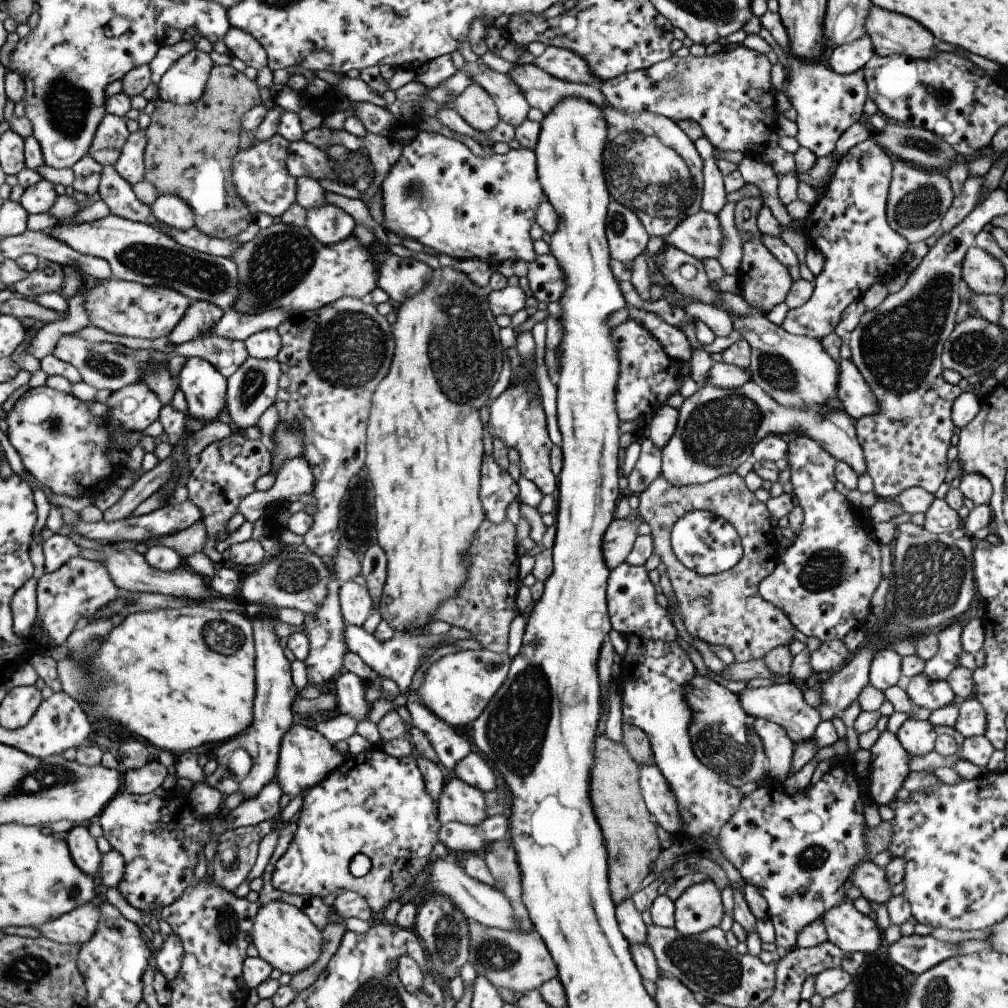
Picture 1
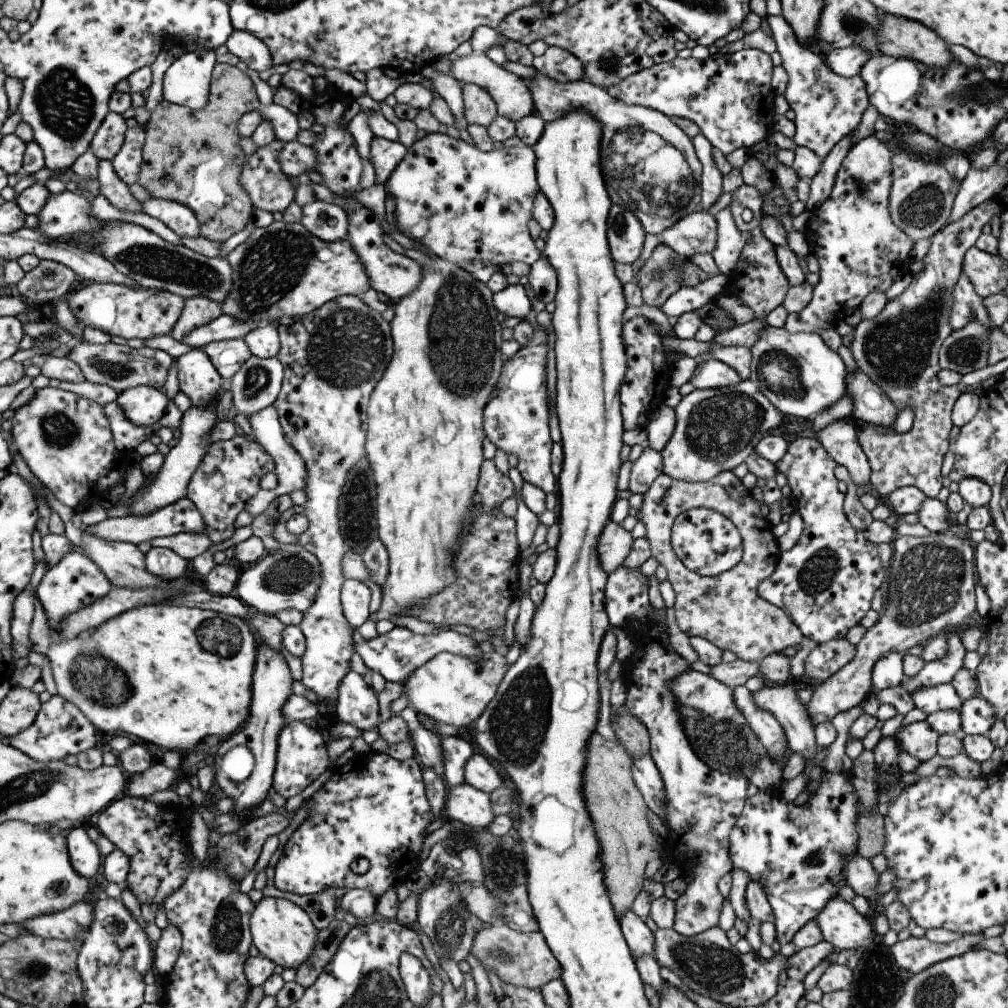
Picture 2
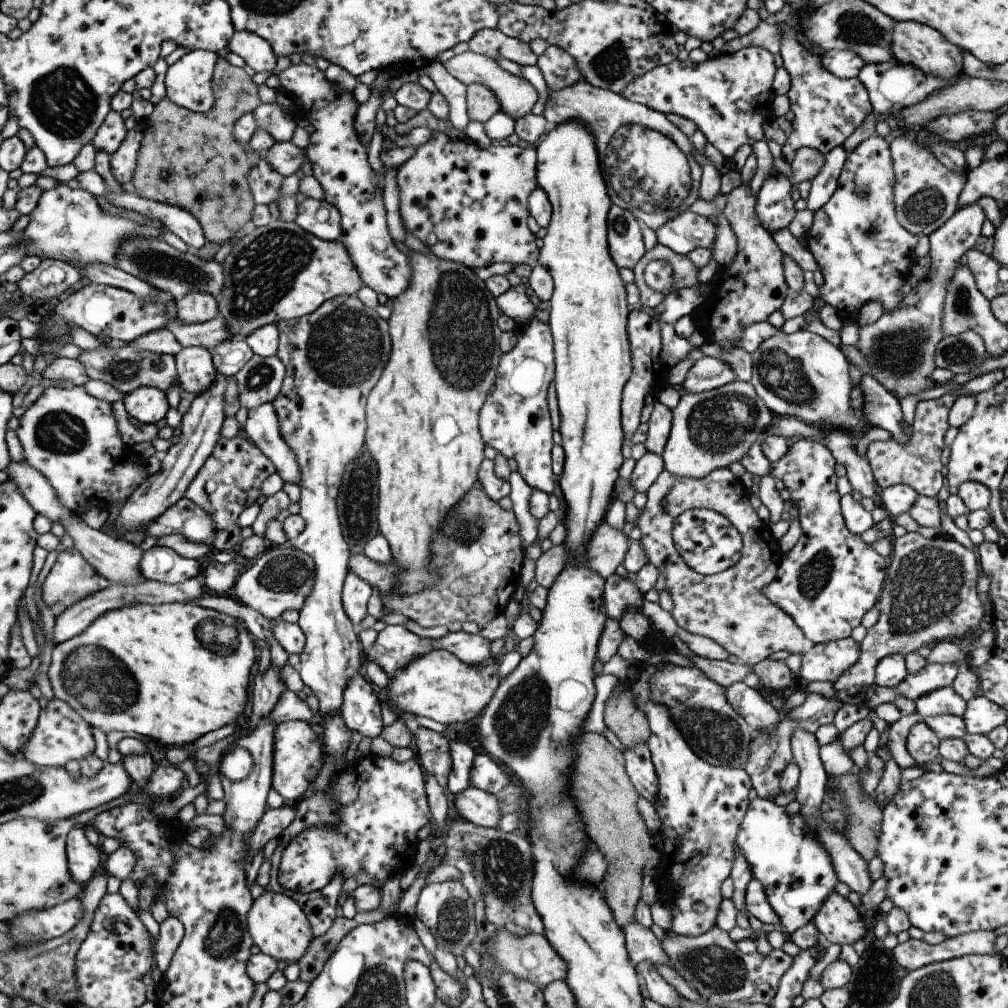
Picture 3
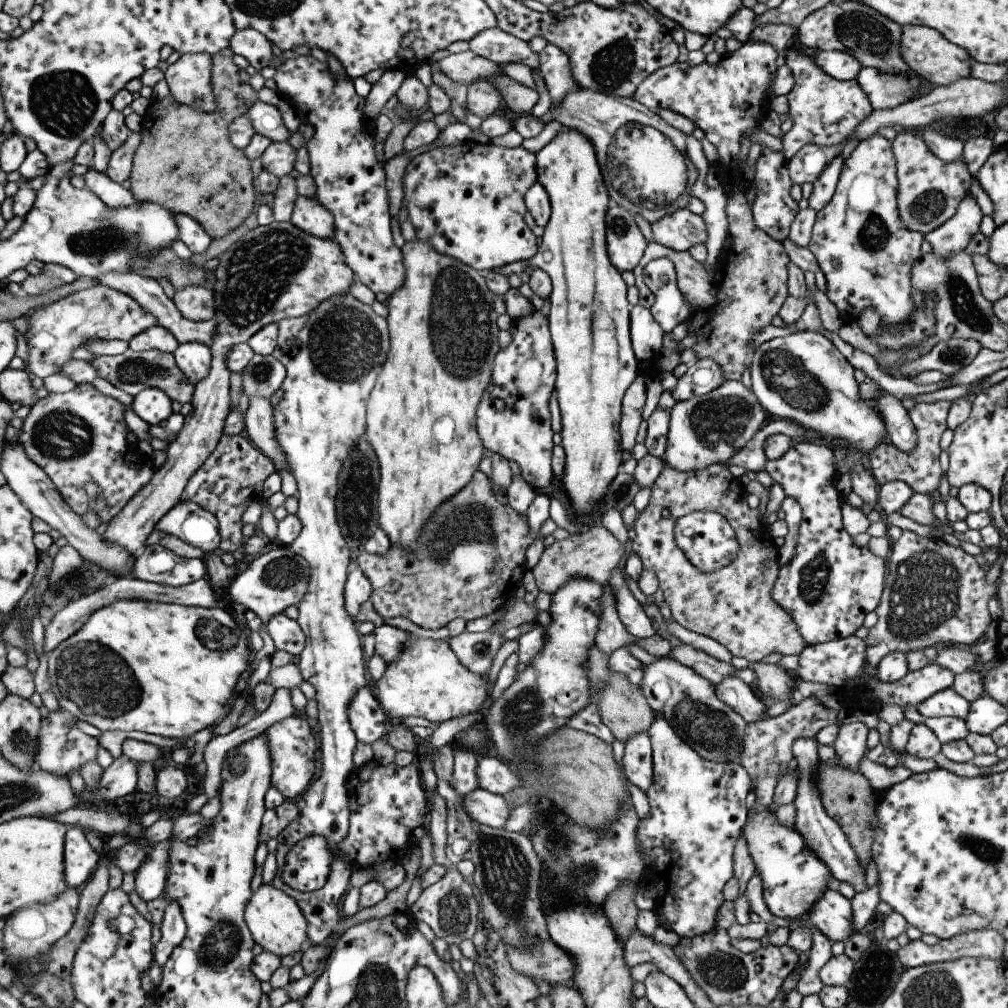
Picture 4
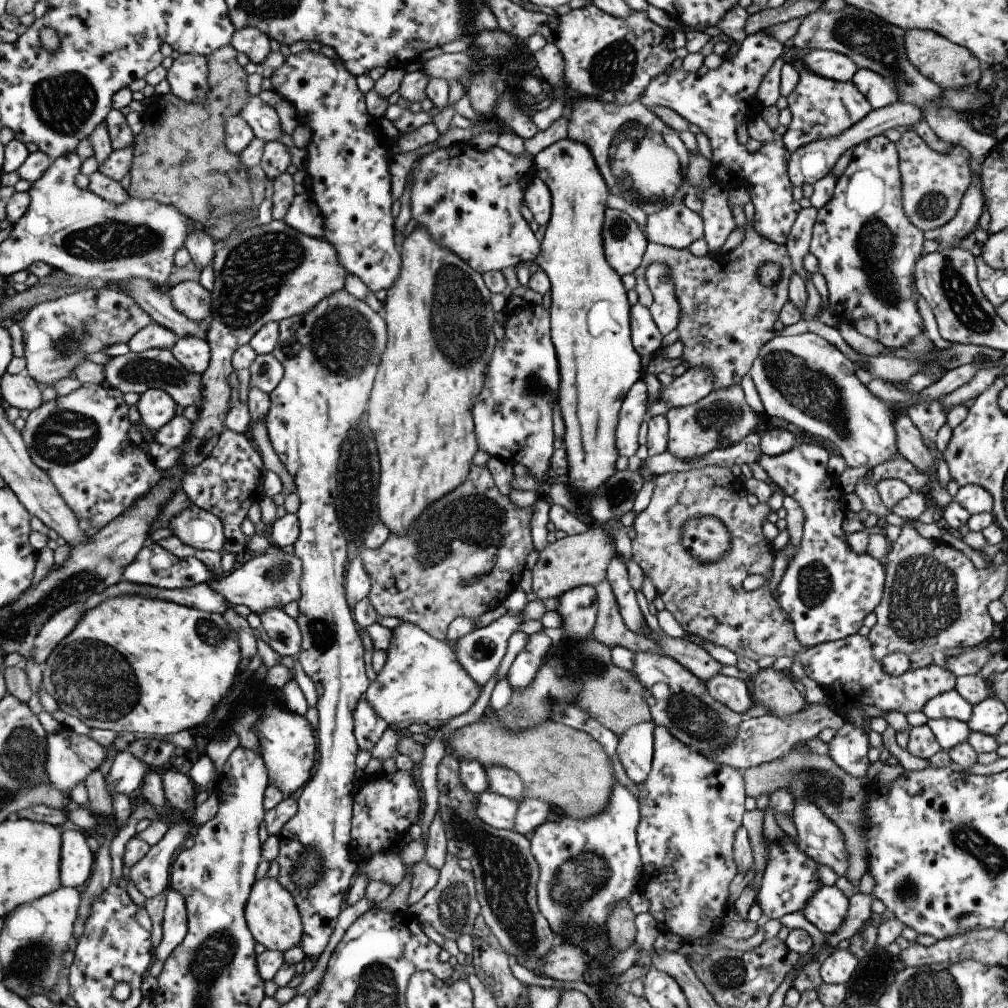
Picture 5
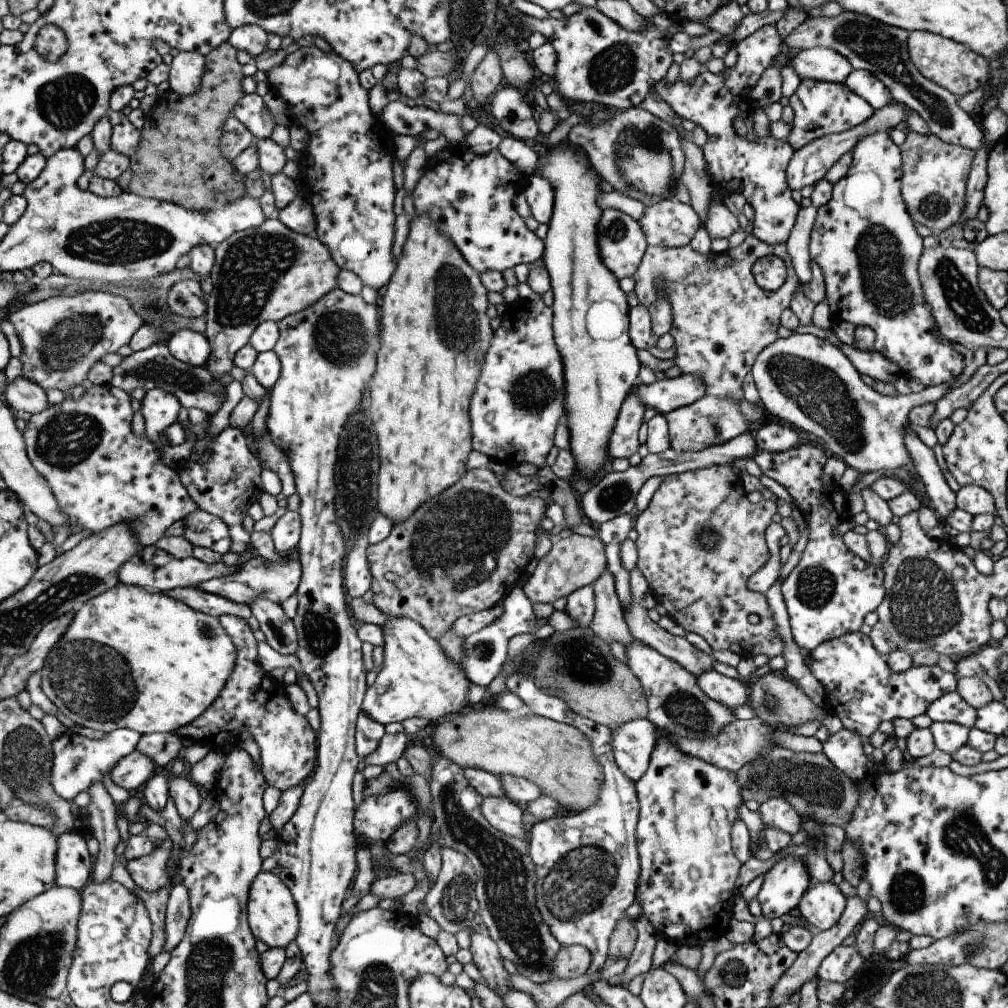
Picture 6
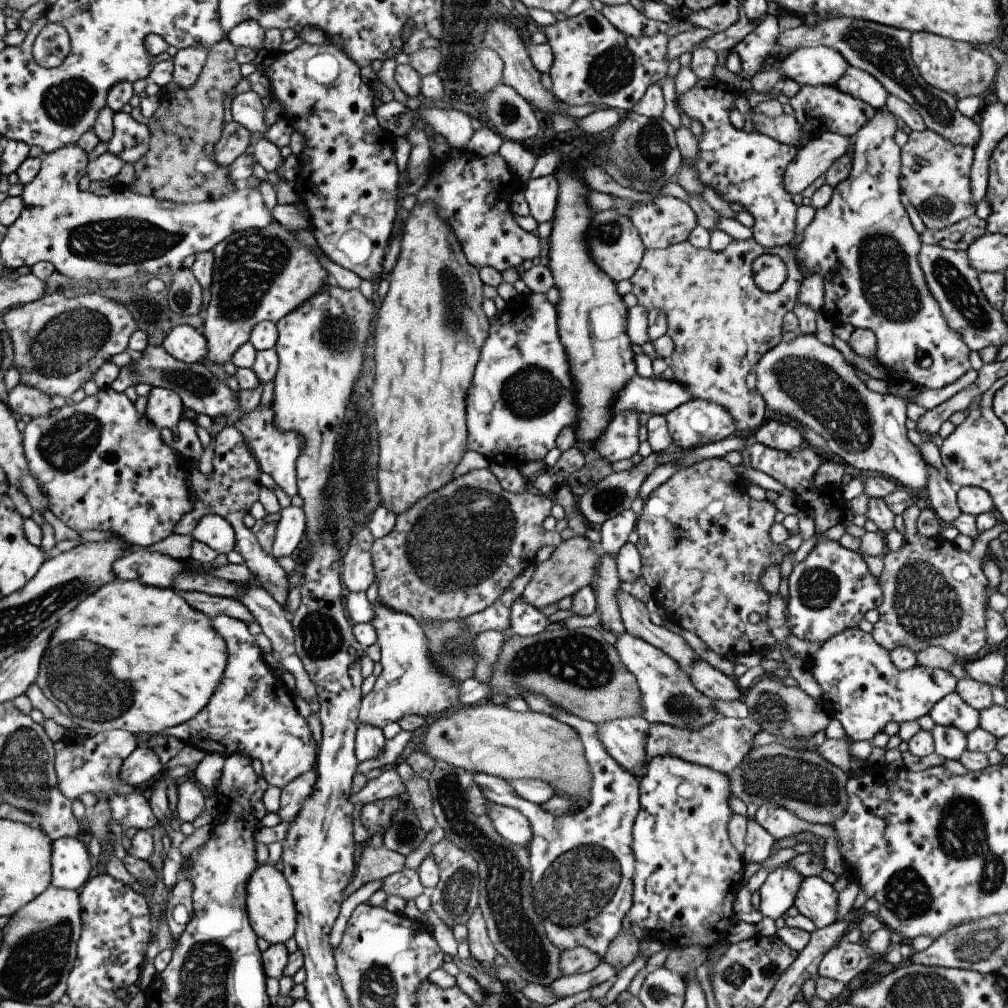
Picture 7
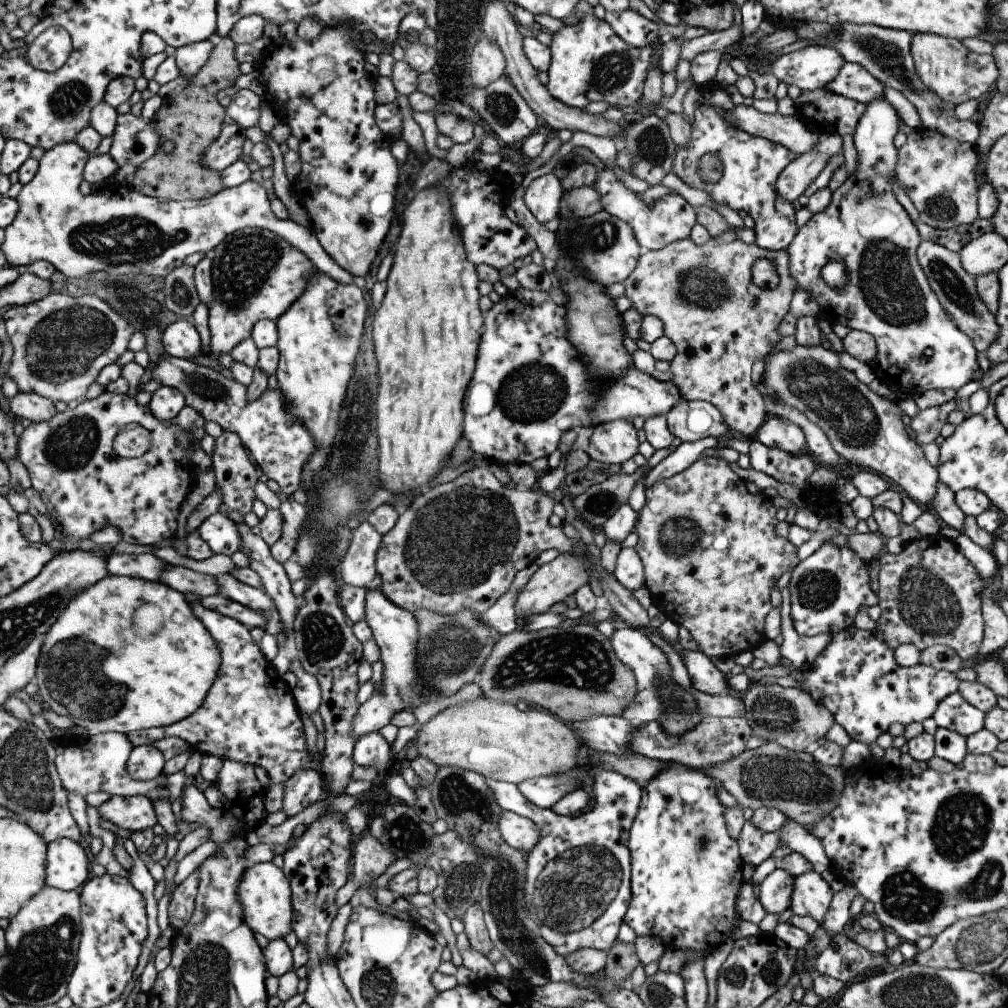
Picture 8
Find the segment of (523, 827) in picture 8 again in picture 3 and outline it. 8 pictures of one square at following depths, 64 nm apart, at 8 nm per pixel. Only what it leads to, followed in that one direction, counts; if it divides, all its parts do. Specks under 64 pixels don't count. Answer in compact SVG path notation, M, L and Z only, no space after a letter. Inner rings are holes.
M474 786L451 799L461 818L483 828L497 829L504 816L495 796Z

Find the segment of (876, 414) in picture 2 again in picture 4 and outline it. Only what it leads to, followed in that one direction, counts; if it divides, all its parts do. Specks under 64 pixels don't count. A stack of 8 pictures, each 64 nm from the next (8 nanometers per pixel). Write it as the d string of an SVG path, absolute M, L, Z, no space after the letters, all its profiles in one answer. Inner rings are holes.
M881 390L879 395L866 402L869 402L874 410L878 410L880 418L884 420L886 432L890 435L889 440L897 450L906 454L914 452L914 448L918 444L918 436L916 436L915 426L901 400Z

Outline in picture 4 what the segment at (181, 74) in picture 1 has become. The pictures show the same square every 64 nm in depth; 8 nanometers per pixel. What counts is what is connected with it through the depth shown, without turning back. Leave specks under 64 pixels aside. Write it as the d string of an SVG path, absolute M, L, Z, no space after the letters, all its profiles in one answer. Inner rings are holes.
M206 52L184 53L168 67L164 76L172 98L194 110L215 109L211 84L212 56Z

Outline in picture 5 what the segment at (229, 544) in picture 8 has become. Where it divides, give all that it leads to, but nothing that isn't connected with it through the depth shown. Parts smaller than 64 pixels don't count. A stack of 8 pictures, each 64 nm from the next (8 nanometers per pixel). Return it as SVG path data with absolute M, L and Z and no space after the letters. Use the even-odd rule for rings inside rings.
M190 504L184 512L170 520L167 528L188 546L223 553L226 537L222 521L199 506Z

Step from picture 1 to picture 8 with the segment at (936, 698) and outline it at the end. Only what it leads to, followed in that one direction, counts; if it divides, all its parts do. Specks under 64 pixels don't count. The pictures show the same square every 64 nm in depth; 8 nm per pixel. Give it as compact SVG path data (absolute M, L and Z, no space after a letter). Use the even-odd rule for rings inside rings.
M956 691L949 694L934 710L932 718L939 728L958 731L958 734L969 737L984 728L986 713L974 708L962 694Z

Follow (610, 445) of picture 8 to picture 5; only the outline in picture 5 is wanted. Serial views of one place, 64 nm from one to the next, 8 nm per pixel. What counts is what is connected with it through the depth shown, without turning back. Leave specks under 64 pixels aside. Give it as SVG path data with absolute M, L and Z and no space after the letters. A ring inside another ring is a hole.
M641 378L626 393L616 427L616 450L619 456L630 457L638 450L638 429L644 422L648 393Z

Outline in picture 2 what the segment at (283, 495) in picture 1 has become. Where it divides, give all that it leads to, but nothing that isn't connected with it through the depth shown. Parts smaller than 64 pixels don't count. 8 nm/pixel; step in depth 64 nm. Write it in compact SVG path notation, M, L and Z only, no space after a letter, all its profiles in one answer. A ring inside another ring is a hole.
M273 405L252 414L248 419L250 421L250 426L252 427L252 432L256 435L256 441L263 446L263 450L274 462L275 474L277 475L278 480L278 487L274 491L261 489L258 494L248 502L245 510L249 511L254 519L261 512L264 512L276 497L284 494L290 495L290 492L293 490L303 490L305 488L307 471L302 458L299 458L298 452L296 452L284 436L281 435L282 429L279 422L279 415Z

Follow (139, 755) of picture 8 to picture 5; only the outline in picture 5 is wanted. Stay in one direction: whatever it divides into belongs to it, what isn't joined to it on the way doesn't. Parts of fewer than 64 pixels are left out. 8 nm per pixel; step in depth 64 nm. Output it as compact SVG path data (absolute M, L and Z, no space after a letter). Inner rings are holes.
M126 751L116 754L110 772L105 778L110 796L116 793L128 795L136 788L140 788L149 769L150 767L144 764L140 758L132 756Z

